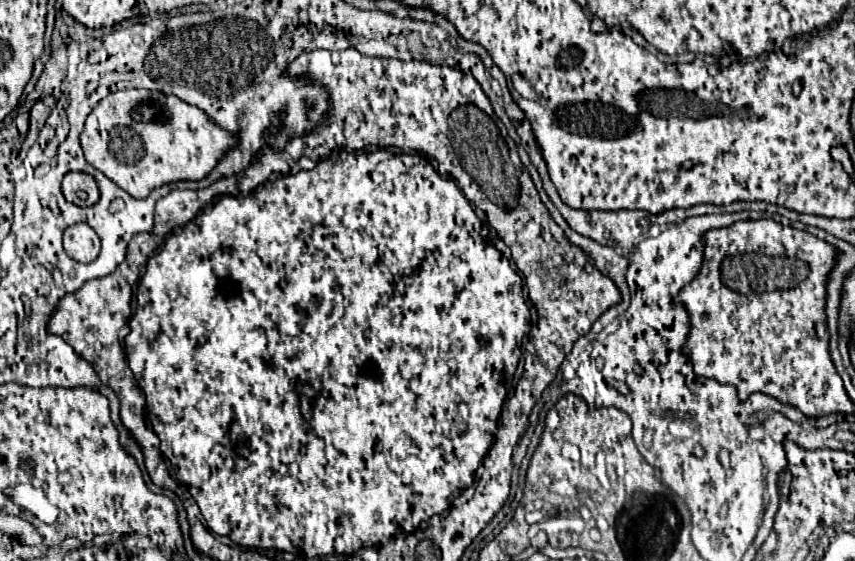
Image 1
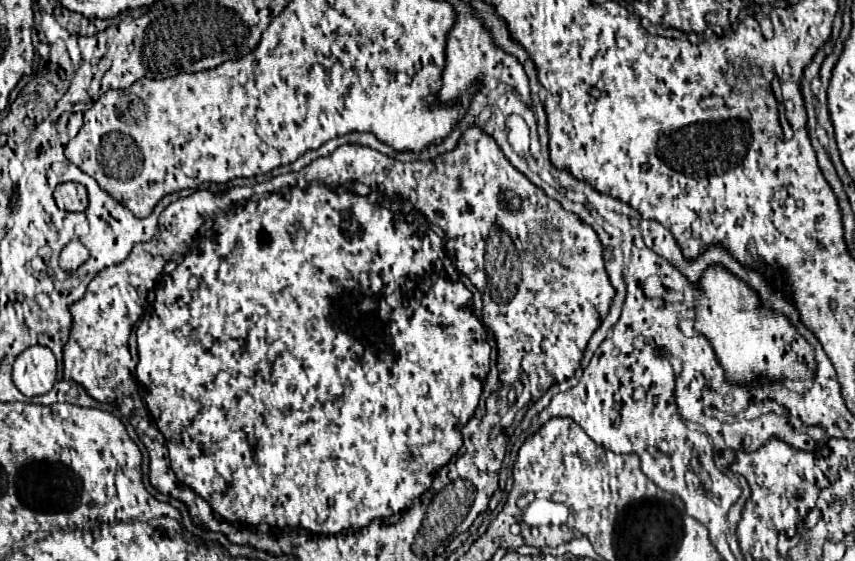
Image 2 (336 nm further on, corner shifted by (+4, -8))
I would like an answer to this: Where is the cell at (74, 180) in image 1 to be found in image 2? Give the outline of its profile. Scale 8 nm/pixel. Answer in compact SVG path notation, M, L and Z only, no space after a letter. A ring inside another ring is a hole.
M60 183L54 191L56 205L64 211L84 211L88 207L88 193L86 187L80 183Z

